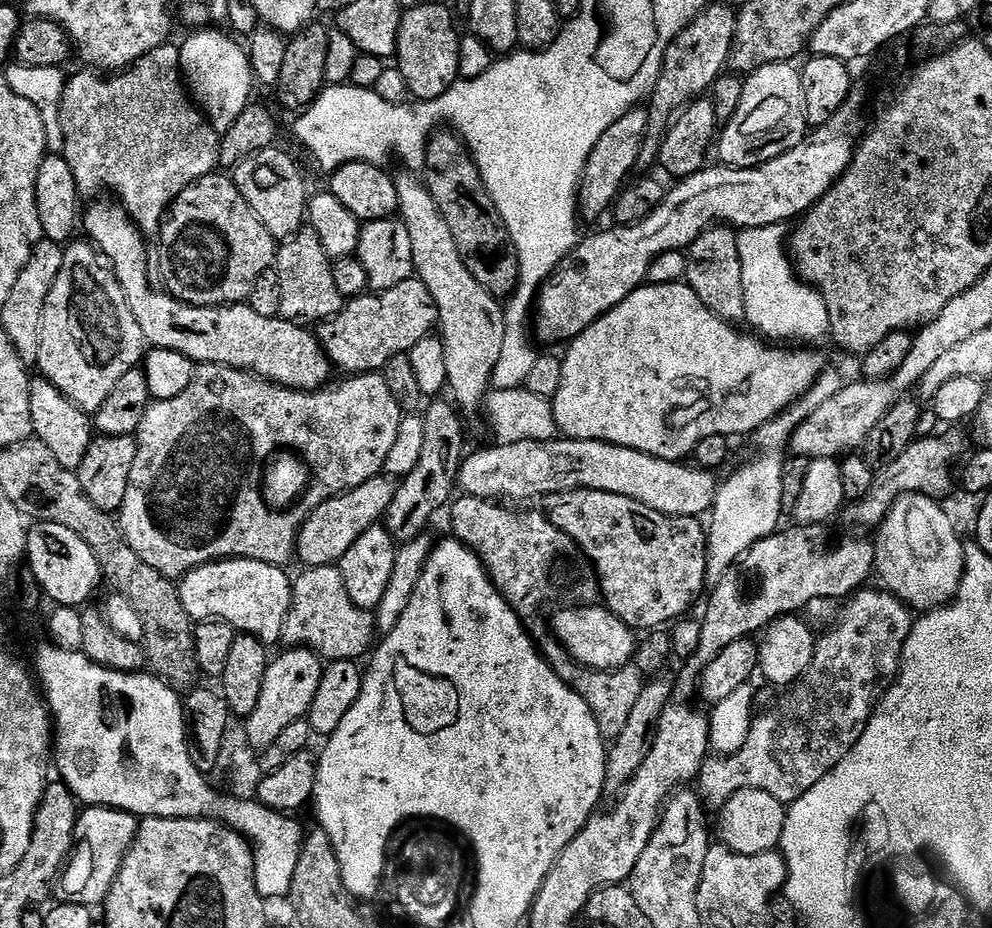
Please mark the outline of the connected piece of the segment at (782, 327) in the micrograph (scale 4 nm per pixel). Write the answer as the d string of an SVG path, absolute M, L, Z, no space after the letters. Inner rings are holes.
M772 224L769 228L745 228L736 237L738 258L742 264L743 319L748 320L753 333L768 342L816 340L825 335L828 311L820 293L796 275L786 251L784 230L781 225Z

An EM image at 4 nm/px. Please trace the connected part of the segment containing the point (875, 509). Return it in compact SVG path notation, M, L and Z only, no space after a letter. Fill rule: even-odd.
M956 426L949 427L948 432L940 432L937 436L924 436L913 440L904 453L892 464L885 468L873 479L872 489L860 500L849 503L843 509L842 517L848 524L872 524L879 525L884 515L892 508L892 503L907 492L917 492L923 496L944 498L952 488L952 480L948 477L948 464L963 457L969 451L970 440L967 435L960 433L961 429ZM965 451L965 452L964 452ZM964 452L964 453L963 453Z

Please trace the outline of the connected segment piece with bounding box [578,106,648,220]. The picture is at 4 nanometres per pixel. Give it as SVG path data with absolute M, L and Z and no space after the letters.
M637 106L630 109L590 150L584 172L580 175L580 187L578 189L578 212L581 217L588 220L596 220L604 211L613 207L616 197L626 181L633 175L632 167L638 164L640 152L644 148L644 137L648 135L648 110L647 107Z

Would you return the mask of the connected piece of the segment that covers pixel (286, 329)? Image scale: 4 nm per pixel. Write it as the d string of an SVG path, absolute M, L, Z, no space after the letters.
M111 199L108 200L100 200L97 204L92 204L88 209L83 209L82 212L82 232L84 228L84 232L89 241L94 245L97 253L107 263L110 265L113 275L116 276L116 280L120 284L120 289L122 290L122 294L126 298L126 302L128 303L128 309L134 314L134 318L138 322L138 326L142 330L142 334L144 335L145 341L151 347L154 348L165 348L166 350L174 350L178 354L182 354L186 358L190 358L197 365L202 364L225 364L226 366L230 366L231 368L237 368L238 370L242 370L243 372L250 372L254 376L259 376L262 380L271 380L273 384L280 384L283 388L296 388L300 392L310 392L317 388L325 387L329 383L330 377L328 375L331 372L334 372L334 365L331 360L328 359L328 356L325 355L323 348L321 348L319 341L310 333L303 332L303 327L297 326L293 321L286 320L281 318L279 315L273 314L273 316L260 316L260 312L256 308L251 308L251 303L241 302L238 304L221 304L218 308L199 308L198 306L194 306L193 304L184 304L180 300L174 299L173 296L169 296L167 292L163 290L157 290L155 292L154 289L148 285L148 264L150 268L150 248L147 248L144 245L144 240L140 237L140 232L137 225L134 223L131 216L129 216L128 212L121 206L119 203L113 202Z

